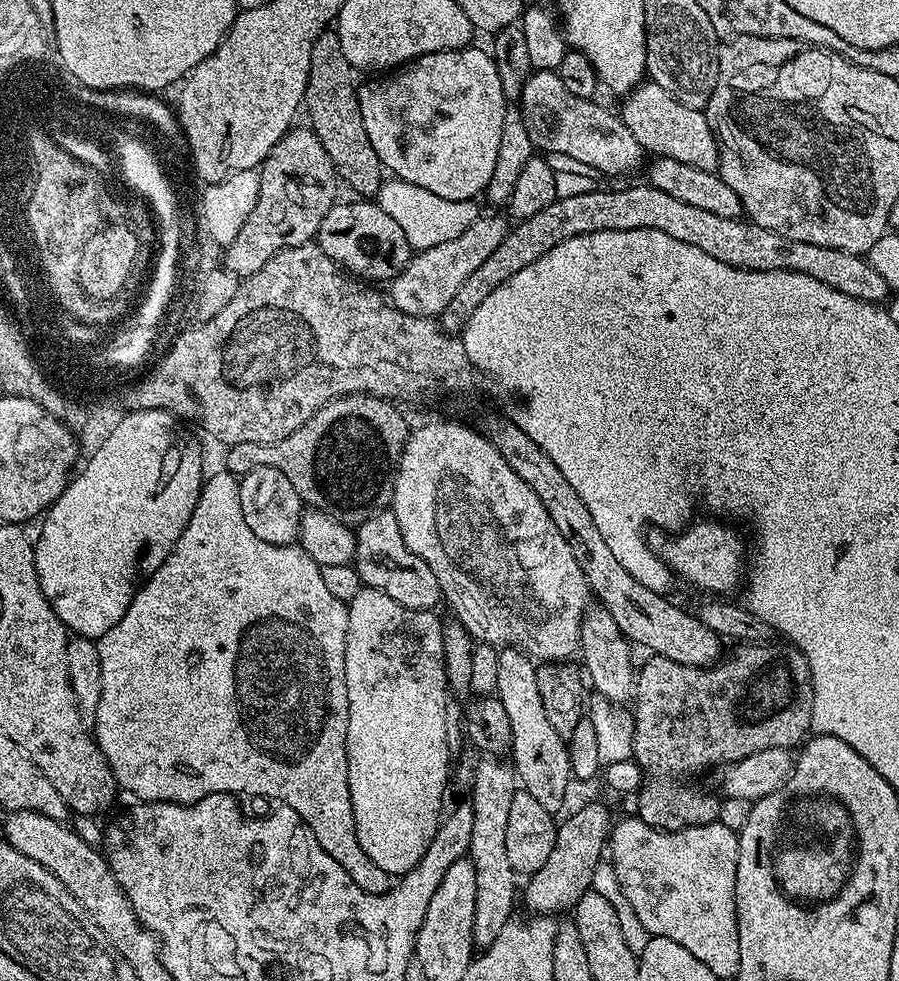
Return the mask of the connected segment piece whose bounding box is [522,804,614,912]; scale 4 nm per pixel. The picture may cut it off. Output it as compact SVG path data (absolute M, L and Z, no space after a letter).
M584 804L573 816L562 819L556 826L554 850L546 858L542 870L527 877L528 885L522 888L522 904L532 912L560 912L563 908L575 909L578 898L586 894L592 886L594 870L606 856L610 844L610 829L613 817L608 817L604 804Z

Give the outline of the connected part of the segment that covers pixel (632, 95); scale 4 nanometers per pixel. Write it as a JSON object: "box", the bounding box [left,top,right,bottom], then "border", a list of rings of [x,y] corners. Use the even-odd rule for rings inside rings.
{"box":[623,82,718,172],"border":[[[651,82],[641,83],[632,89],[623,101],[624,125],[638,138],[645,153],[653,157],[665,156],[676,162],[686,162],[698,170],[716,172],[718,168],[718,137],[712,131],[707,115],[699,108],[678,102],[662,86]]]}

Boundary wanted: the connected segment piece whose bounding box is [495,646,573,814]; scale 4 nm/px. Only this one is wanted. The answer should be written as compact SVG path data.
M504 646L499 649L498 686L495 695L506 706L510 714L512 746L510 760L516 770L523 791L528 792L550 813L559 813L568 792L568 780L573 779L568 744L565 737L550 726L546 709L542 707L542 694L538 694L537 665L527 652L518 646Z

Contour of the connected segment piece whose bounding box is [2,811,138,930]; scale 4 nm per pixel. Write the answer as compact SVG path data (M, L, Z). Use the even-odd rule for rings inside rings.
M34 811L10 812L2 822L2 828L16 828L16 840L9 844L27 857L34 858L40 865L46 866L72 894L86 900L92 908L92 914L98 914L96 918L100 918L98 922L106 926L106 930L118 930L120 926L124 926L124 930L138 930L138 918L113 874L107 857L68 826L70 825L63 821Z

